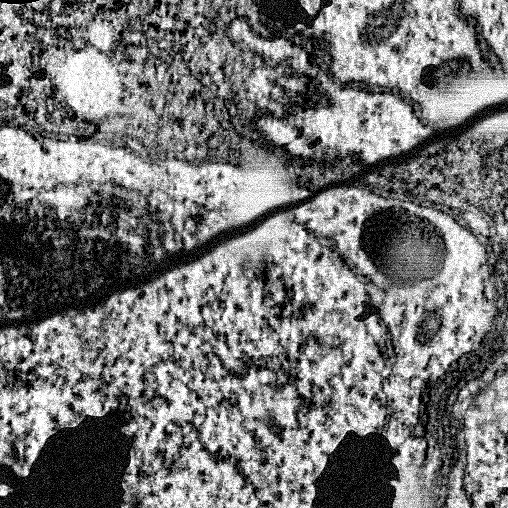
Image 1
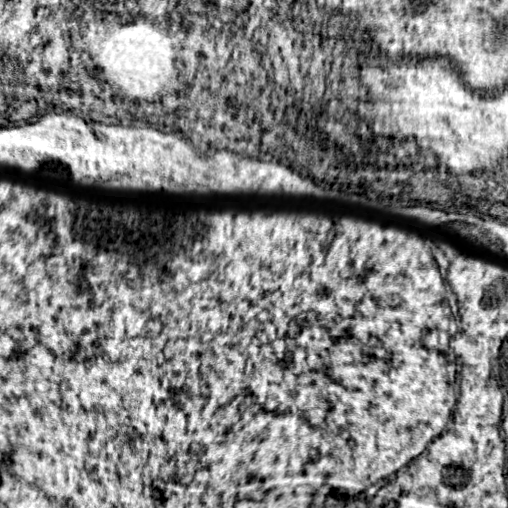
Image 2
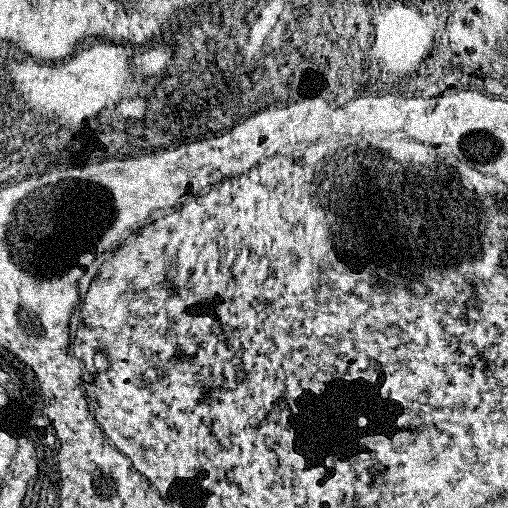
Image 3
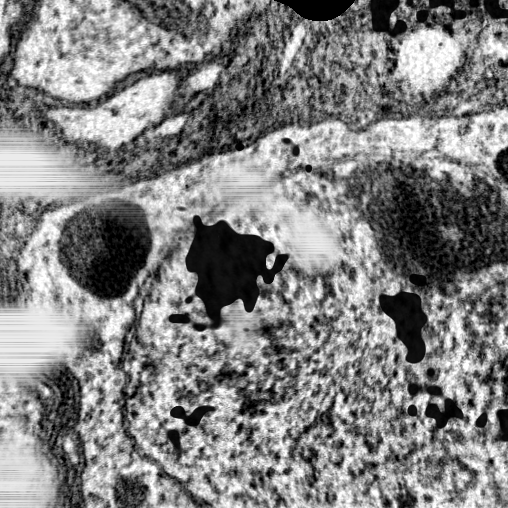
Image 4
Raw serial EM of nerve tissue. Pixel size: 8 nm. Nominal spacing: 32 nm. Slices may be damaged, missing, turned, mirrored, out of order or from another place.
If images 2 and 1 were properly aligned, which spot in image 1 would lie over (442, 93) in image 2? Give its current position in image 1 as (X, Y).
(393, 122)

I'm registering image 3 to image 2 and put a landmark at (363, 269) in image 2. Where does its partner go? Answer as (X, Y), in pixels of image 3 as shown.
(175, 279)

